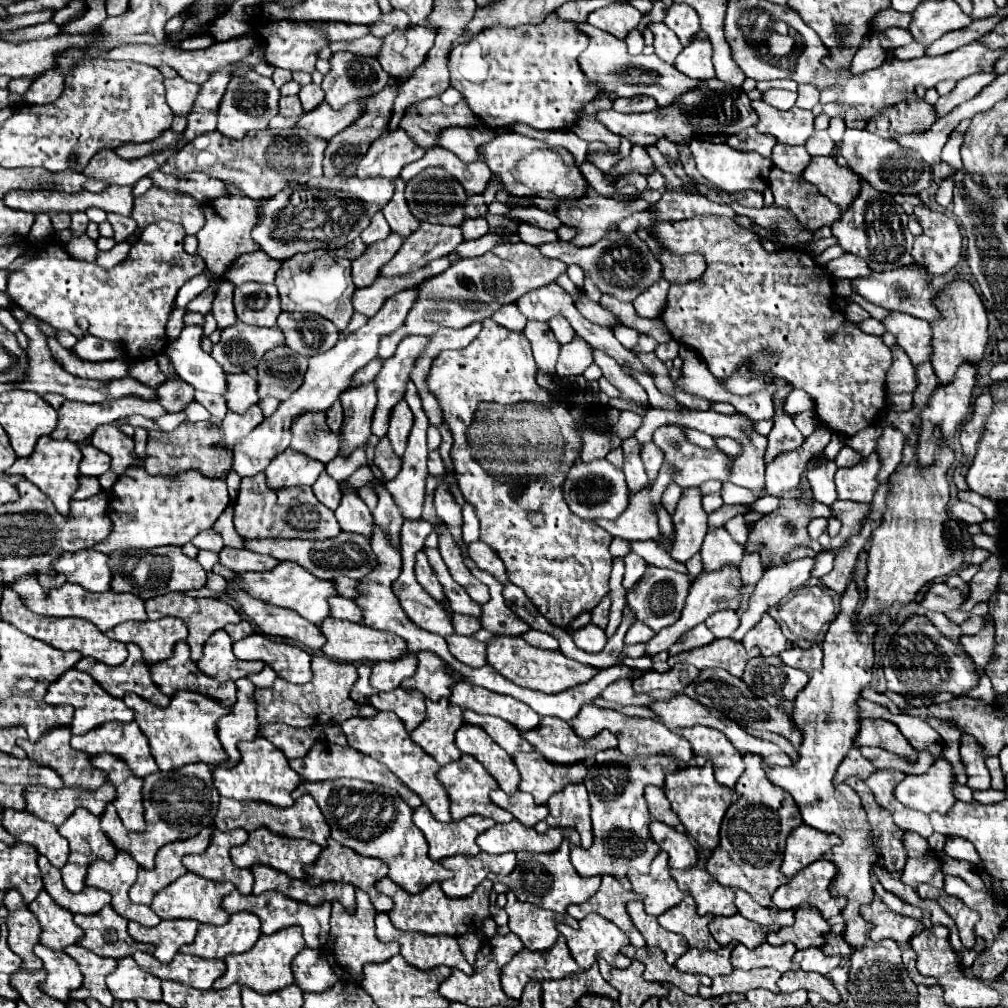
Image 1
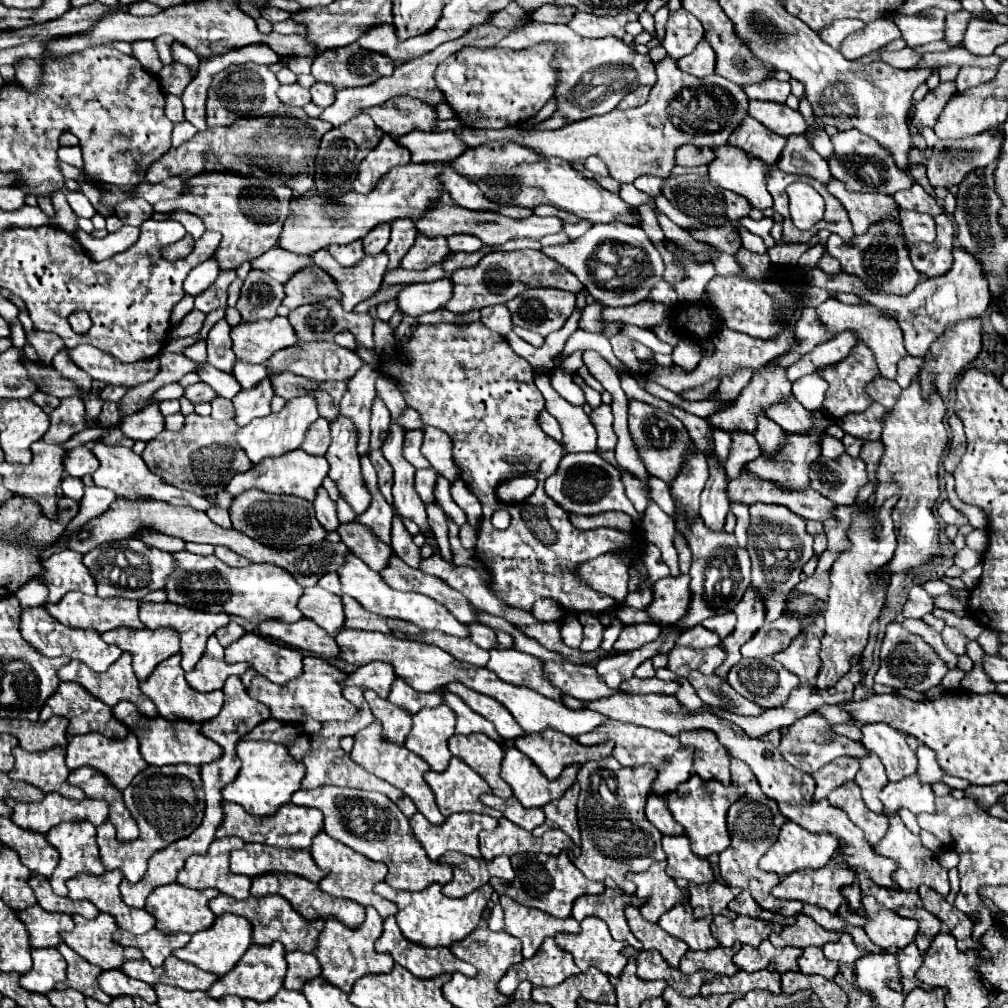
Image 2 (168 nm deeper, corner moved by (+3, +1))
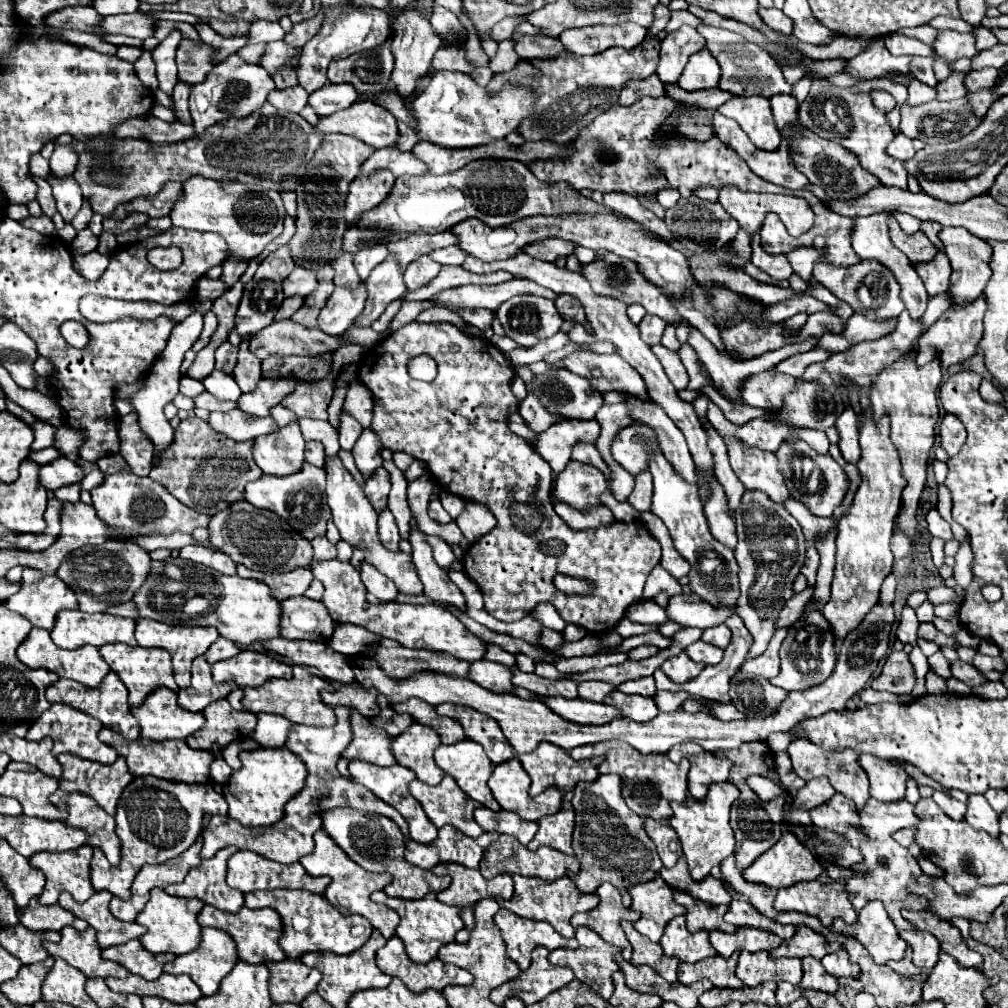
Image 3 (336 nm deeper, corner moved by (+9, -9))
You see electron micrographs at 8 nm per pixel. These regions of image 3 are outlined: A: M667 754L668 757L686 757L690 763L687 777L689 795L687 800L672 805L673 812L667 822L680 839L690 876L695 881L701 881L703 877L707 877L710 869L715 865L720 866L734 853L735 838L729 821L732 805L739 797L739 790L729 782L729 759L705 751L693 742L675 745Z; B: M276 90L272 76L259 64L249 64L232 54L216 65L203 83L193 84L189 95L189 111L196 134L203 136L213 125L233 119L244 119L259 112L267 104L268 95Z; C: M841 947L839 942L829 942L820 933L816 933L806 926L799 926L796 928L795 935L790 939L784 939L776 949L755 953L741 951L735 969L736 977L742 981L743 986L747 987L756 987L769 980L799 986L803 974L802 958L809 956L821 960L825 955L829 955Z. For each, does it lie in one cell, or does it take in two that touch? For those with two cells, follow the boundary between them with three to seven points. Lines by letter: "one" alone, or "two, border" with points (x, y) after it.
A: two, border (728, 782), (714, 783), (701, 799), (688, 795)
B: one
C: two, border (769, 952), (772, 957), (790, 956), (797, 957), (800, 960)

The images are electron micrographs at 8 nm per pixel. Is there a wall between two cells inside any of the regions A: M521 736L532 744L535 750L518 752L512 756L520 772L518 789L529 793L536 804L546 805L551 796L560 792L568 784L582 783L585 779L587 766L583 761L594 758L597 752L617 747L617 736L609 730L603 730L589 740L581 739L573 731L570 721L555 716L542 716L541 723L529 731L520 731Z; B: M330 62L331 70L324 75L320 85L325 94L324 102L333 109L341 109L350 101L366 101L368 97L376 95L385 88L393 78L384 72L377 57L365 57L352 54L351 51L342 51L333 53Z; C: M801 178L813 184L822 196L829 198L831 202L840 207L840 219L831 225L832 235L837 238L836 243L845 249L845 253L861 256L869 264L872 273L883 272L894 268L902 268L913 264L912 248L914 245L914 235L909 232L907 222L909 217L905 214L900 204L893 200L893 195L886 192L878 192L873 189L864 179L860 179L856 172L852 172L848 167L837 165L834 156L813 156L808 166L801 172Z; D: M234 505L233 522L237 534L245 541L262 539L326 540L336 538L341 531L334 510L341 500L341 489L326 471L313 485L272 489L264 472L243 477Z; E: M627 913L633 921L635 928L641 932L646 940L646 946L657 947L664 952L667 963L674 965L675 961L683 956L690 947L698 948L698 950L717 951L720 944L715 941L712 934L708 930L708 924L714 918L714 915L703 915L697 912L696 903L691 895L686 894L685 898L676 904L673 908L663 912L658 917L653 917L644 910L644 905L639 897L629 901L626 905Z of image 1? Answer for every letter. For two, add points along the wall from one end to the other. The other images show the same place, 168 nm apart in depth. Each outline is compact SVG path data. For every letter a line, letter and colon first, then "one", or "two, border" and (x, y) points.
A: two, border (535, 749), (551, 762), (573, 763), (582, 761)
B: one
C: two, border (860, 179), (859, 190), (856, 196), (842, 209)
D: two, border (311, 486), (315, 497), (333, 511)
E: two, border (657, 917), (656, 920), (660, 925), (680, 933), (690, 946)

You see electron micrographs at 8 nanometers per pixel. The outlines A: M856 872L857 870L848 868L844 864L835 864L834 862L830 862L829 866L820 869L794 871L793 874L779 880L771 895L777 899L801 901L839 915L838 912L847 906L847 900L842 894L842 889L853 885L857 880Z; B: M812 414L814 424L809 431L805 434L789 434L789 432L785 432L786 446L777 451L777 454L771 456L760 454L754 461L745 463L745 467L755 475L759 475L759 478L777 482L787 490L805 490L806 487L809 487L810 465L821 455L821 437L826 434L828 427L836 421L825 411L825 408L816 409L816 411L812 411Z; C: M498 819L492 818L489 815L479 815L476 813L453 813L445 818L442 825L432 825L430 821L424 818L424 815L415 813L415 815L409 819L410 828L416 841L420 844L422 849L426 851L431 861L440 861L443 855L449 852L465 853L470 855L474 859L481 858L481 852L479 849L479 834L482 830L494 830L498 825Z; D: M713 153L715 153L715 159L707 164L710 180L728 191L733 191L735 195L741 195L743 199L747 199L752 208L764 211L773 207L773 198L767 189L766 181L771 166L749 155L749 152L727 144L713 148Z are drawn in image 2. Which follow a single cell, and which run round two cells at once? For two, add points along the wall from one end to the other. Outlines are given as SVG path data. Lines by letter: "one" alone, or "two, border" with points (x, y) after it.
A: one
B: one
C: one
D: one

